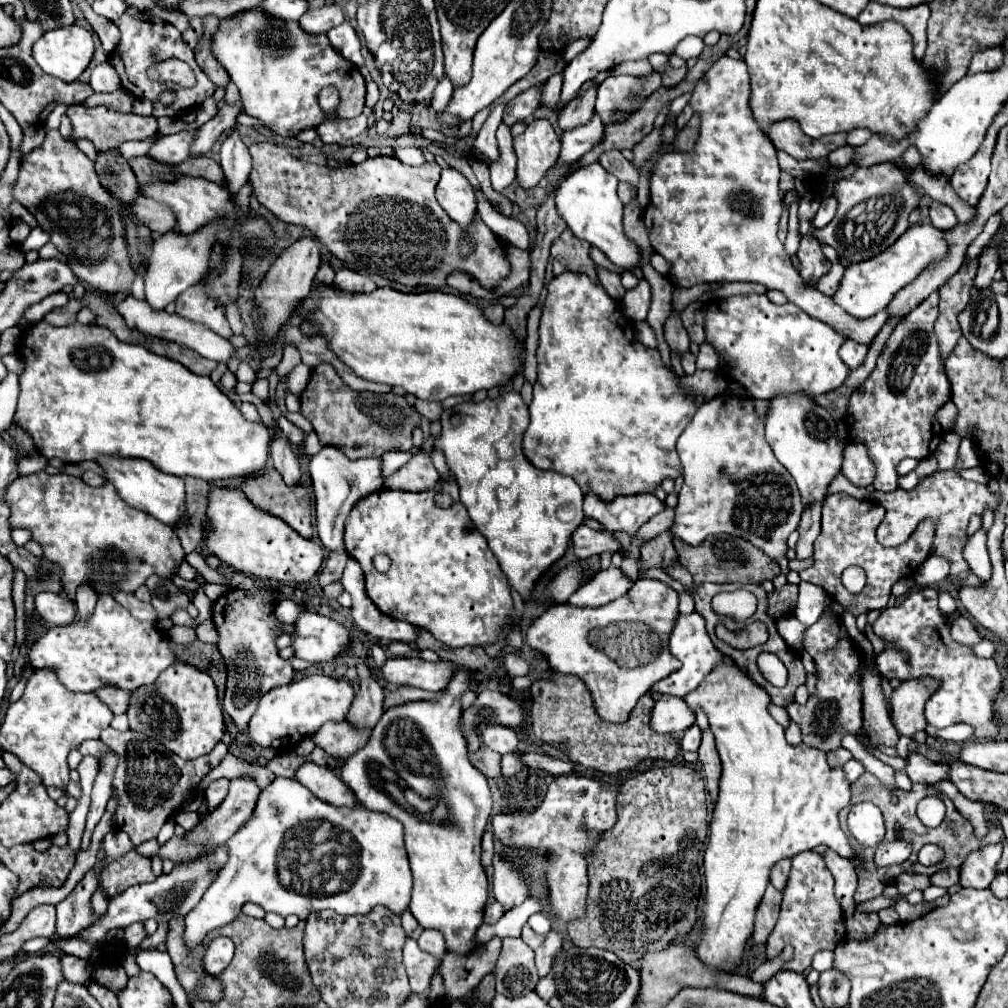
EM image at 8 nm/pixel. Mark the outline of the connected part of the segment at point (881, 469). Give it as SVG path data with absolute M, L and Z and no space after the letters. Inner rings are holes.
M931 293L907 319L899 321L877 359L875 371L849 399L845 417L847 431L851 440L867 446L871 461L877 467L873 485L879 491L897 489L897 463L906 458L925 459L931 455L931 447L939 443L941 427L935 413L951 401L951 385L939 355L939 341L933 333L937 315L939 293ZM929 387L935 387L937 393L929 395Z

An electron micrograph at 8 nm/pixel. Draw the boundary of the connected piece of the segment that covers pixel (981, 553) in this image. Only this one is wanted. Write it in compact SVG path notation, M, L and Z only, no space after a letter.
M979 527L973 535L967 537L967 543L963 547L963 557L969 563L973 575L981 579L981 587L987 587L991 579L991 561L987 553L987 531Z

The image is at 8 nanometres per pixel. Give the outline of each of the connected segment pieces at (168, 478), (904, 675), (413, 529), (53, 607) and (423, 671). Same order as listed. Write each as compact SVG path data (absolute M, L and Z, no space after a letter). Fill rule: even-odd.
M101 457L99 465L105 471L105 479L111 481L119 493L119 497L135 509L141 509L165 525L175 527L185 513L185 487L183 479L175 475L167 475L157 471L149 461L143 459L117 459L117 457Z
M925 587L911 591L899 605L883 609L879 619L873 623L873 631L877 637L901 647L901 651L887 647L879 655L875 655L875 665L879 673L887 679L941 679L941 687L927 701L925 707L925 717L929 725L943 729L953 723L967 723L973 727L973 739L997 739L999 725L995 723L993 703L1001 691L1003 677L993 659L975 657L969 647L963 647L951 639L949 627L951 619L955 617L959 617L959 611L949 617L939 611L935 589Z
M449 471L447 477L439 477L437 487L431 491L411 493L399 489L381 489L359 499L359 503L351 509L347 517L343 541L349 557L359 561L365 575L367 597L377 605L377 609L391 619L407 621L413 627L429 631L447 647L493 645L499 623L503 623L503 619L507 619L507 615L513 611L511 585L503 575L493 551L489 549L487 539L477 531L467 515L467 509L461 505L459 487L455 483L453 471ZM439 489L451 495L453 507L439 509L435 505L433 497ZM379 553L391 559L391 567L387 573L379 573L373 567L373 557Z
M39 593L35 597L35 609L51 625L71 625L77 621L75 603L63 593Z
M391 657L385 661L381 673L389 683L413 685L427 691L441 691L447 687L451 675L459 667L451 661L429 663L419 657Z

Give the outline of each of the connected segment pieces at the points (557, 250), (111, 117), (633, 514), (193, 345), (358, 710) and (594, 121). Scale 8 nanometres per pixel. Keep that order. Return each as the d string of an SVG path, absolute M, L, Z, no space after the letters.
M565 229L551 245L551 257L557 259L565 269L575 273L585 273L591 281L597 283L595 263L589 257L589 243L583 243L581 239L575 239L571 235L571 229Z
M71 105L67 107L67 117L71 119L71 141L75 143L77 139L89 139L97 153L113 151L125 141L143 141L153 135L157 135L157 121L153 117L141 117L135 113L119 113L111 111L105 107L87 107L87 105Z
M585 495L583 511L585 517L599 521L607 531L623 531L627 535L635 535L643 523L647 523L653 515L661 513L665 503L655 495L633 495L619 497L611 503L603 503L595 495Z
M127 297L123 303L119 303L117 313L125 319L125 323L131 329L139 329L145 335L153 335L153 337L159 337L159 339L167 339L167 341L175 341L179 345L185 345L185 347L197 351L201 357L211 359L215 363L225 363L227 365L231 361L233 353L235 353L235 347L231 345L231 341L219 337L209 327L203 327L201 323L191 323L187 319L181 319L179 315L169 315L165 311L153 311L145 301L137 301L135 297Z
M357 665L359 671L359 693L347 713L351 727L369 727L373 729L377 719L383 715L383 687L373 679L371 671L365 665Z
M593 111L593 117L591 117L589 123L563 131L563 135L561 135L561 153L559 153L557 163L559 165L571 165L571 163L579 161L587 151L593 149L595 143L599 143L603 139L603 129L605 129L603 121Z

